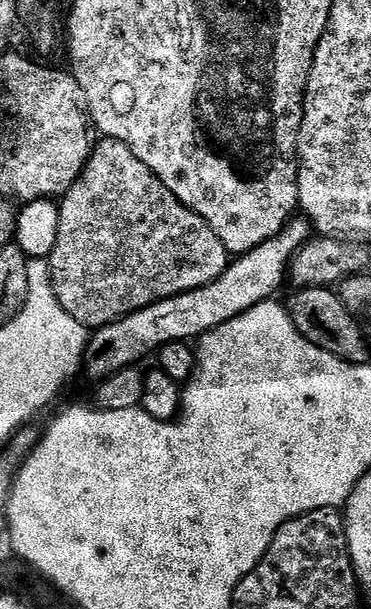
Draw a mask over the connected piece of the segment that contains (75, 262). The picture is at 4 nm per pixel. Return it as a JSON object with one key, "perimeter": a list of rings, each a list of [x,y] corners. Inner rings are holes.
{"perimeter":[[[104,137],[95,142],[82,175],[76,180],[74,187],[70,187],[70,191],[64,194],[59,206],[58,243],[54,243],[54,251],[46,258],[48,270],[52,276],[52,290],[58,299],[58,303],[62,303],[65,311],[74,319],[78,319],[78,323],[82,323],[85,330],[101,329],[134,311],[138,311],[142,307],[150,307],[162,299],[182,295],[186,291],[194,291],[198,287],[206,287],[206,283],[214,283],[214,279],[218,279],[218,275],[225,273],[230,264],[230,254],[227,247],[222,243],[222,239],[218,239],[218,235],[214,235],[214,231],[208,226],[206,219],[202,219],[194,211],[185,207],[166,188],[162,179],[158,179],[158,175],[154,175],[154,171],[150,171],[150,167],[146,167],[146,163],[142,163],[138,159],[138,155],[134,155],[134,151],[130,151],[130,147],[126,143],[116,141],[113,137]]]}

